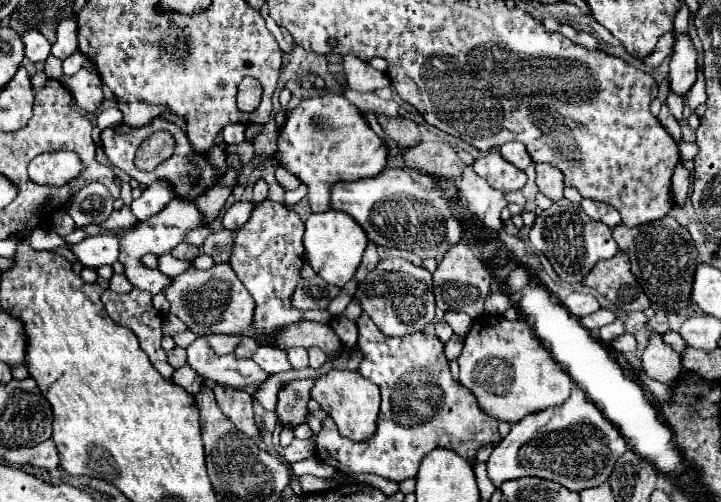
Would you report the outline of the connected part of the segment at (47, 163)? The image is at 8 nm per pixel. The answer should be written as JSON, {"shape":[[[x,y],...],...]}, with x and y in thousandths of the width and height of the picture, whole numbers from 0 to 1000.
{"shape":[[[62,303],[43,319],[40,359],[57,371],[90,371],[98,359],[112,355],[115,323],[101,303]]]}

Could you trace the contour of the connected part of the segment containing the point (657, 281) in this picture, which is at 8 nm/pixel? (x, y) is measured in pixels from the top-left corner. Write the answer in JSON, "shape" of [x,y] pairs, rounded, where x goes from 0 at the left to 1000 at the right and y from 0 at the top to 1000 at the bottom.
{"shape":[[[925,430],[920,438],[881,454],[859,446],[850,454],[850,474],[859,498],[872,510],[875,542],[883,562],[889,562],[889,574],[906,606],[914,606],[922,622],[942,622],[942,602],[950,602],[953,618],[953,606],[958,602],[956,586],[961,570],[961,538],[969,530],[969,502],[953,454],[947,454],[933,430]]]}

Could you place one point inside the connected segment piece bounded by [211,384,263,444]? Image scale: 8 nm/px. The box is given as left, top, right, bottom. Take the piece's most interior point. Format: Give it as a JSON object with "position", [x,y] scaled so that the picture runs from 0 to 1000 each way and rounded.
{"position":[327,805]}

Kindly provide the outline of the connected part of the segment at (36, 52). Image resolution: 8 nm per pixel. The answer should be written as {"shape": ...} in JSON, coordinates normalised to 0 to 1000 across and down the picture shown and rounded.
{"shape":[[[40,60],[32,72],[32,88],[35,88],[35,112],[43,124],[62,124],[65,112],[71,108],[71,88],[54,60]]]}

